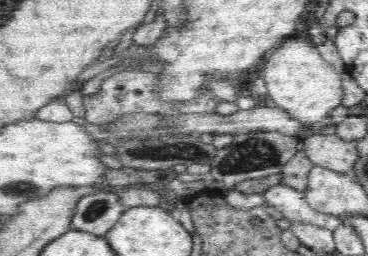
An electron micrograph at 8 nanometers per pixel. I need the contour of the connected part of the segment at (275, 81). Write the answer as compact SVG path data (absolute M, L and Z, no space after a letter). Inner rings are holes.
M295 35L283 41L275 48L273 54L268 54L263 61L262 77L267 86L267 93L275 106L284 108L293 118L301 123L311 124L323 120L330 116L330 112L343 102L342 80L339 73L335 71L333 65L325 61L314 44L309 44L307 40L297 40Z

